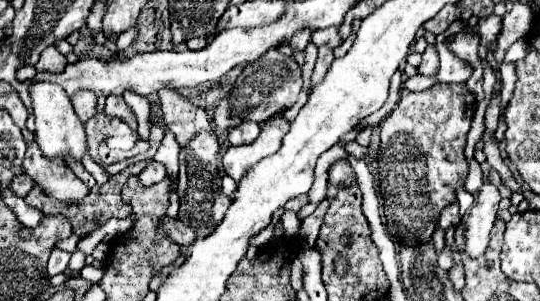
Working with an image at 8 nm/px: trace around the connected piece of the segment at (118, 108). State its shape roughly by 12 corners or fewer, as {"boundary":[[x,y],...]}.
{"boundary":[[120,95],[106,97],[106,115],[128,119],[136,129],[136,117]]}

